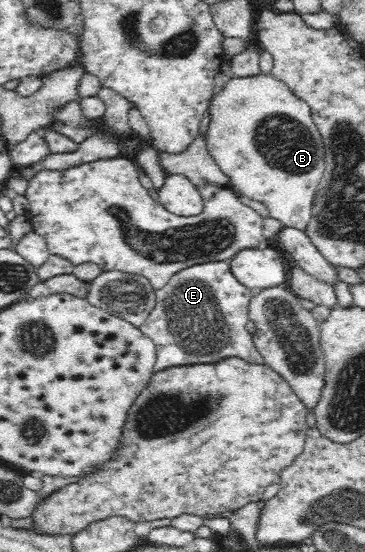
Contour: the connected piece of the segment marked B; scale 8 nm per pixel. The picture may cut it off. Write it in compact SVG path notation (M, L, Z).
M270 74L247 77L234 76L215 95L209 106L210 123L206 132L207 149L215 163L230 179L229 186L241 196L263 203L285 227L293 227L306 233L312 217L312 205L317 185L323 177L323 143L321 135L311 119L311 111L277 78Z

